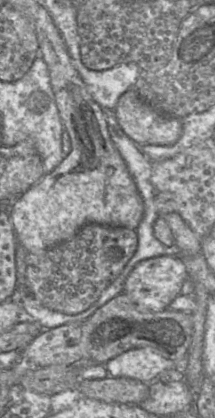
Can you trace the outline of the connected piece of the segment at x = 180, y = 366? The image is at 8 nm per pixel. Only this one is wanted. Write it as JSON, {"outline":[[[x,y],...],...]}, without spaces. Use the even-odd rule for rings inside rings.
{"outline":[[[142,347],[128,350],[105,363],[111,377],[128,377],[144,383],[157,380],[158,375],[169,369],[184,372],[187,359],[175,362],[161,355],[159,349]]]}

